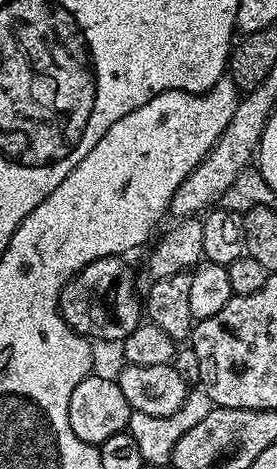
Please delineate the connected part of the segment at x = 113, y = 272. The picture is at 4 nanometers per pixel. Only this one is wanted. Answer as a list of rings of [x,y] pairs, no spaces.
[[[109,255],[108,257],[100,257],[96,261],[92,261],[88,265],[84,265],[84,269],[80,269],[67,283],[64,285],[64,289],[60,293],[58,298],[58,312],[64,317],[64,321],[72,328],[72,330],[78,335],[85,335],[87,339],[91,341],[97,341],[97,339],[115,339],[115,341],[121,341],[128,337],[128,333],[132,333],[132,329],[136,329],[138,324],[143,322],[144,319],[144,303],[140,298],[140,291],[138,295],[138,287],[134,284],[134,271],[126,264],[125,258]]]

